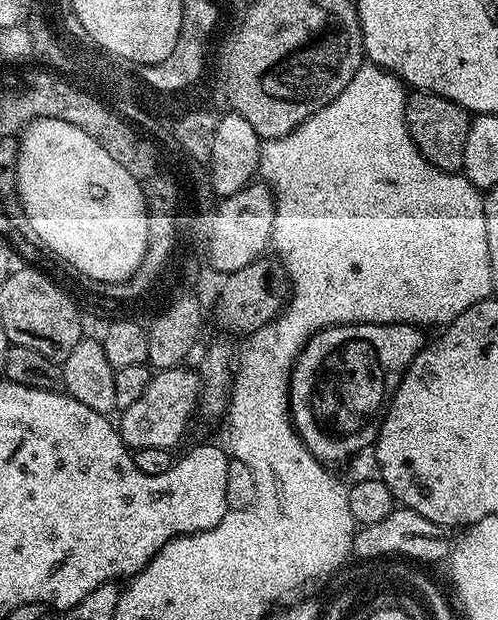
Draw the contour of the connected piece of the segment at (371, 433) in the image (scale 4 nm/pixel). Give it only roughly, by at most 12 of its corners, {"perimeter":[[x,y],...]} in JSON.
{"perimeter":[[329,326],[290,372],[290,421],[323,464],[373,447],[428,341]]}

